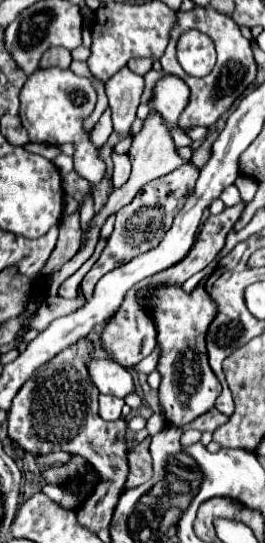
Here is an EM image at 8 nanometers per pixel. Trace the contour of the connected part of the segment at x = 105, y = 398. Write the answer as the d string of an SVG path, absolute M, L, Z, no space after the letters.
M99 395L99 415L105 421L117 421L121 417L123 405L123 399L115 399L113 395Z

